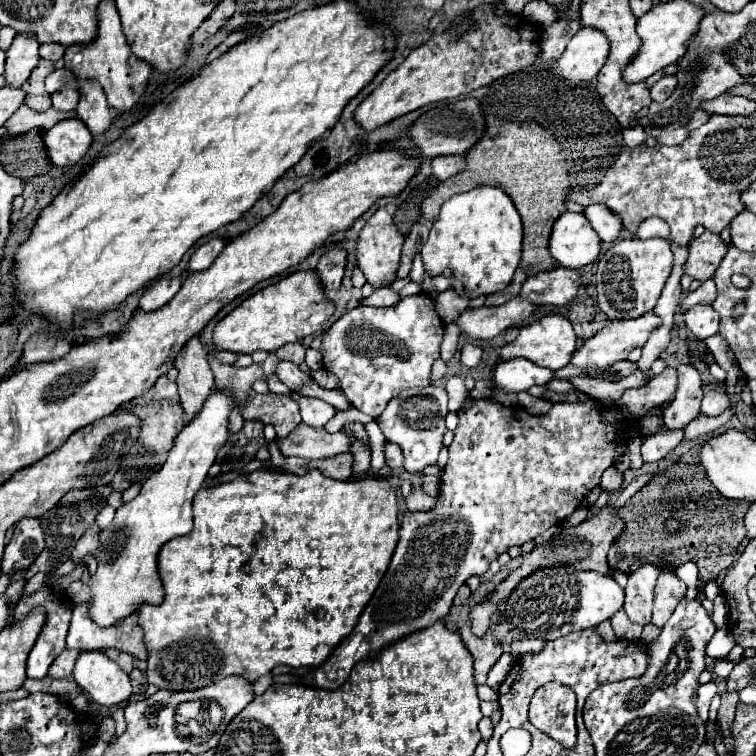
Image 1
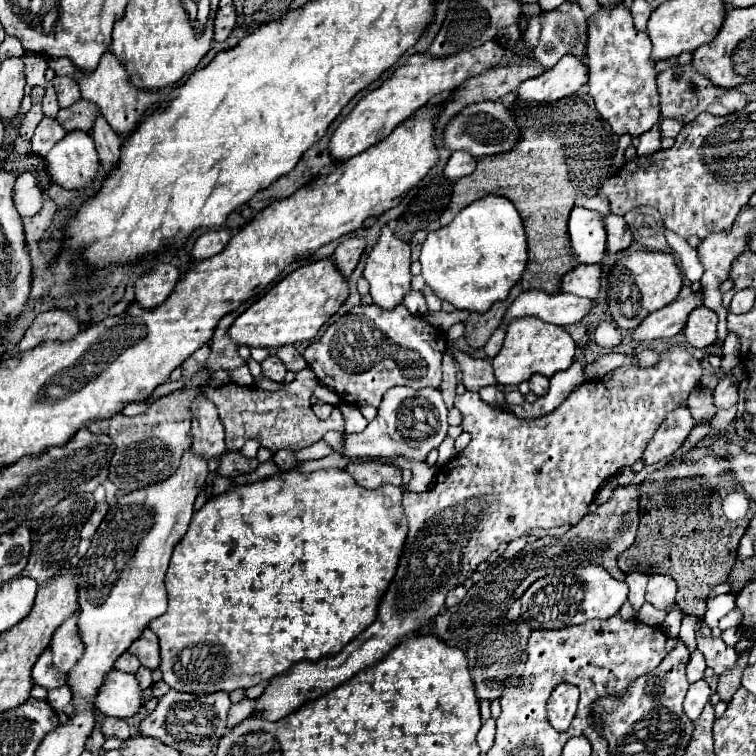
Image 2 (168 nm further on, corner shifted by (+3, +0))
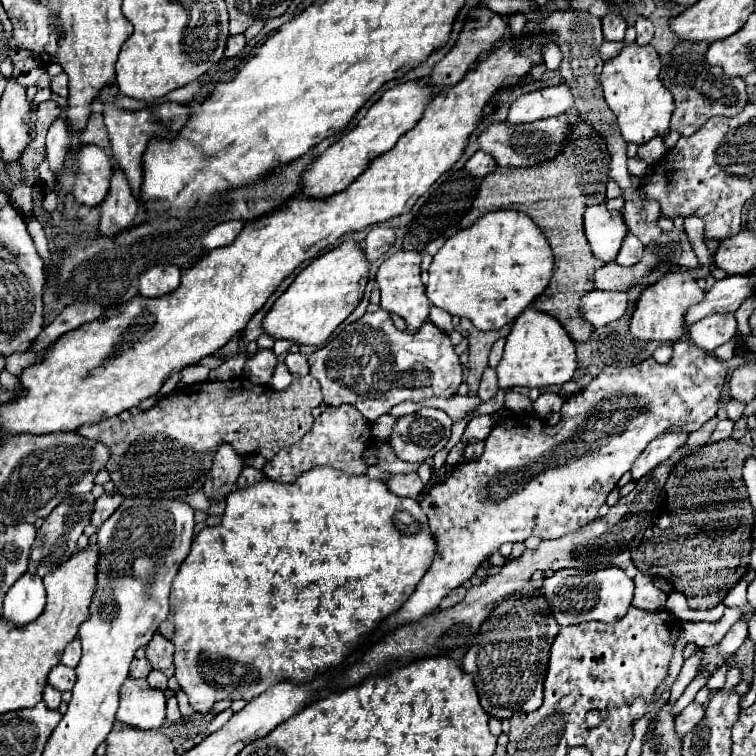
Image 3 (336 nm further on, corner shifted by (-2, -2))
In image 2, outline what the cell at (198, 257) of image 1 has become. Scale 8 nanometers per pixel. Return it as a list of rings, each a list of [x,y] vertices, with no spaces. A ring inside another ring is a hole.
[[[218,228],[218,230],[208,230],[204,234],[198,236],[194,248],[192,248],[192,258],[194,260],[204,260],[204,258],[212,258],[214,254],[218,254],[220,250],[224,250],[224,246],[230,240],[230,230],[228,228]]]

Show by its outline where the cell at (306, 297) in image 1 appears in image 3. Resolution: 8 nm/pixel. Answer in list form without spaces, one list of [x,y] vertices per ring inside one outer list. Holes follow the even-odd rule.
[[[343,242],[337,248],[315,258],[303,268],[293,284],[275,300],[273,308],[263,318],[263,332],[271,338],[291,340],[295,344],[321,346],[329,334],[357,308],[369,278],[369,262],[359,244]]]

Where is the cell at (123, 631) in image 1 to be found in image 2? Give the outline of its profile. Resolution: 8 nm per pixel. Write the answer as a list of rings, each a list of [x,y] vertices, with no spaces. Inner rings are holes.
[[[146,628],[144,634],[136,642],[132,642],[132,646],[130,646],[128,652],[132,652],[134,656],[138,656],[140,662],[142,662],[142,666],[146,666],[150,670],[156,670],[160,666],[158,636],[150,628]]]

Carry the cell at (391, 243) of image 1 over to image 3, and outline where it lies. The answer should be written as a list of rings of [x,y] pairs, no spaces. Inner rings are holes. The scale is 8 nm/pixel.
[[[397,250],[391,254],[377,270],[375,282],[381,290],[381,308],[393,314],[399,314],[405,322],[409,332],[417,332],[427,322],[429,316],[429,300],[425,296],[425,286],[421,282],[421,254],[411,250]]]

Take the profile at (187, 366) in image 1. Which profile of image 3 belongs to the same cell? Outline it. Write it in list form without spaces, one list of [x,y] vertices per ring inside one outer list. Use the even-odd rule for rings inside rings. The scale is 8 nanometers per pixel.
[[[221,444],[215,450],[213,462],[211,462],[211,472],[207,472],[205,476],[205,484],[203,484],[203,492],[217,502],[221,496],[227,496],[229,492],[233,492],[235,488],[235,480],[241,474],[243,468],[243,458],[233,452],[231,444]]]

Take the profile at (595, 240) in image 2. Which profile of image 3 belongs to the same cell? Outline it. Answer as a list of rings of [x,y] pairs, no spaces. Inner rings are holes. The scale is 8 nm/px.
[[[603,204],[589,206],[585,210],[585,236],[597,260],[613,262],[625,232],[627,228],[623,224],[621,212],[609,212]]]

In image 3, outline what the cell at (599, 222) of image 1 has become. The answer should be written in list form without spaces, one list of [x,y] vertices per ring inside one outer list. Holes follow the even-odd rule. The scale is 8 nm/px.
[[[627,232],[615,262],[623,264],[623,266],[633,266],[633,264],[637,264],[641,260],[641,256],[643,256],[643,244],[639,242],[639,238],[633,232]]]

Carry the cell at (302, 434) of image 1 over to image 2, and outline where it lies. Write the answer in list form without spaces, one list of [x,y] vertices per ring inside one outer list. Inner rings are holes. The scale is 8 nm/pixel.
[[[394,386],[382,398],[378,416],[360,434],[346,434],[344,456],[372,456],[372,458],[414,458],[426,460],[432,448],[438,448],[448,434],[448,408],[436,388],[412,390],[406,386]]]

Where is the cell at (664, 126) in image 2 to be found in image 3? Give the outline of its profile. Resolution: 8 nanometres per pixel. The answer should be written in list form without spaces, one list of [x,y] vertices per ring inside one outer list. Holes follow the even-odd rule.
[[[653,138],[647,144],[639,146],[639,158],[643,158],[647,164],[655,164],[657,160],[661,160],[661,156],[667,152],[665,148],[665,138]]]

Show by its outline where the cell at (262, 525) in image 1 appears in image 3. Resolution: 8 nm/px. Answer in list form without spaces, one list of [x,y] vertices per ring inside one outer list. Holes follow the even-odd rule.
[[[315,466],[315,468],[307,470],[307,472],[303,472],[303,474],[301,474],[295,482],[287,482],[287,484],[283,484],[283,482],[277,482],[277,480],[263,480],[261,484],[255,484],[255,486],[249,486],[249,488],[243,488],[243,490],[235,490],[235,492],[231,492],[231,494],[227,496],[227,508],[225,508],[225,514],[223,514],[223,518],[221,518],[221,524],[219,524],[217,528],[203,528],[203,530],[201,530],[201,532],[193,538],[191,552],[189,552],[189,556],[181,562],[179,572],[177,572],[177,576],[173,578],[169,597],[169,616],[167,616],[167,620],[163,620],[163,622],[161,622],[161,626],[159,626],[159,632],[161,632],[161,634],[169,640],[169,642],[173,642],[173,644],[175,644],[175,656],[173,656],[173,658],[175,658],[175,678],[177,678],[177,682],[179,682],[181,690],[189,696],[189,704],[191,704],[191,708],[193,708],[193,710],[199,710],[199,712],[207,712],[207,710],[209,710],[215,702],[225,700],[225,698],[229,698],[229,700],[251,700],[253,696],[259,696],[261,692],[269,690],[273,684],[277,684],[277,682],[285,680],[285,678],[295,680],[295,682],[307,682],[307,680],[311,680],[315,674],[321,674],[323,670],[331,670],[331,668],[339,666],[341,662],[345,662],[345,660],[347,660],[347,656],[349,656],[349,654],[353,654],[357,648],[361,648],[361,646],[365,644],[367,636],[369,636],[369,634],[373,634],[373,632],[381,626],[381,622],[383,622],[387,616],[391,616],[393,612],[397,612],[397,610],[399,610],[399,608],[407,602],[407,598],[413,594],[415,586],[417,586],[417,584],[419,584],[419,580],[423,578],[425,570],[429,568],[429,564],[431,564],[431,560],[433,560],[433,552],[435,552],[435,544],[433,544],[433,542],[431,542],[431,538],[429,538],[427,520],[425,520],[425,514],[421,512],[419,502],[417,502],[417,500],[413,500],[413,498],[399,498],[399,496],[395,496],[393,492],[389,492],[389,490],[387,490],[387,486],[383,484],[383,480],[369,480],[367,476],[345,474],[345,472],[335,470],[335,468],[329,468],[329,466]]]

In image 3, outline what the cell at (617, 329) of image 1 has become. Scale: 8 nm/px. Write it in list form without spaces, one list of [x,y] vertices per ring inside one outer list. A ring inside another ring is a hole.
[[[727,276],[715,280],[713,288],[705,292],[705,298],[685,312],[685,326],[695,324],[697,320],[711,314],[735,312],[745,298],[753,294],[753,282],[747,276]]]

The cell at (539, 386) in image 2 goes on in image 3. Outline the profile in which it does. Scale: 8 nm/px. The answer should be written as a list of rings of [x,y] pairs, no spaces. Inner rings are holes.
[[[543,392],[533,404],[533,412],[537,414],[537,418],[547,418],[551,412],[559,412],[563,402],[565,402],[563,396],[555,392]]]

